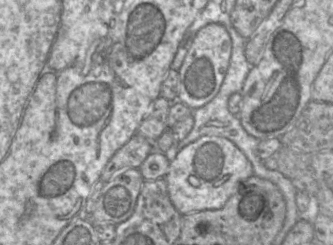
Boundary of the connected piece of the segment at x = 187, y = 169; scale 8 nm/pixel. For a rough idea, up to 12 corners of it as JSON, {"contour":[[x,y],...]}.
{"contour":[[224,137],[171,156],[164,180],[185,215],[221,209],[252,175]]}

